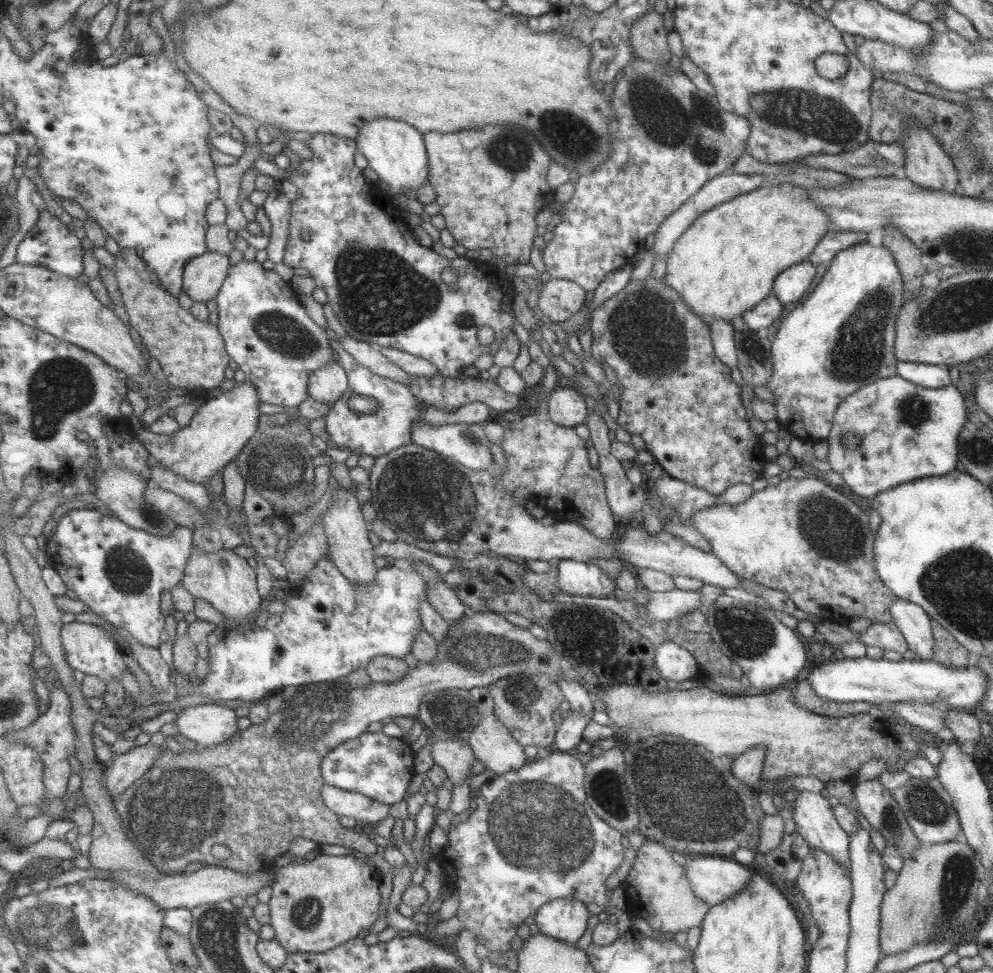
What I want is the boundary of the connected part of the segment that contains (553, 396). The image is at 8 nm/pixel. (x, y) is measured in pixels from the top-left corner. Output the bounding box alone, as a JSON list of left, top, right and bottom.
[547,386,590,427]

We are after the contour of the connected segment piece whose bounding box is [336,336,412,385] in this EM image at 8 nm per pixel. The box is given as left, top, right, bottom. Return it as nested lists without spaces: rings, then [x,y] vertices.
[[[349,336],[338,338],[337,348],[342,348],[350,354],[361,366],[368,367],[373,371],[373,374],[383,378],[390,378],[399,384],[408,385],[411,382],[412,376],[403,372],[401,368],[395,366],[386,356],[381,354],[378,347],[355,340]]]

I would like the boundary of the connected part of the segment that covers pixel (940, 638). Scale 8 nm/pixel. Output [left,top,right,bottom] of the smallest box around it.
[930,621,968,670]

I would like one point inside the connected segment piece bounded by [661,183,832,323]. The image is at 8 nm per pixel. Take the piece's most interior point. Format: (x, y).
(724, 263)

